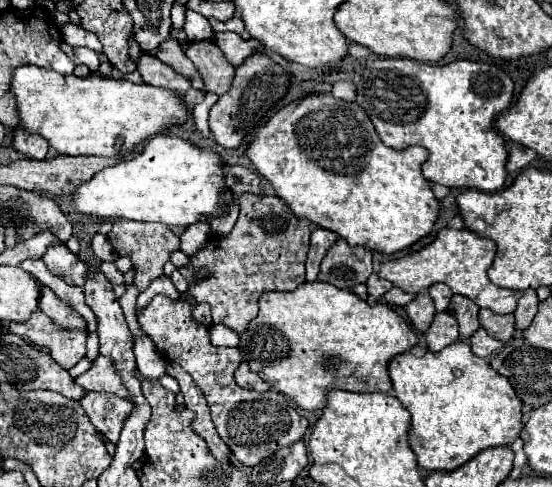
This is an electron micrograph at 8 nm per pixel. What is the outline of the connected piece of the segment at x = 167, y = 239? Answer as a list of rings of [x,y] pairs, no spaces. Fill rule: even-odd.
[[[119,220],[119,222],[113,222],[113,230],[107,234],[113,250],[119,254],[119,256],[129,256],[131,262],[133,262],[133,270],[135,270],[135,288],[139,292],[147,290],[149,284],[155,280],[155,278],[161,278],[163,276],[163,266],[169,262],[169,254],[173,250],[179,248],[179,238],[177,234],[173,234],[173,230],[165,224],[159,224],[159,222],[131,222],[131,220]]]

